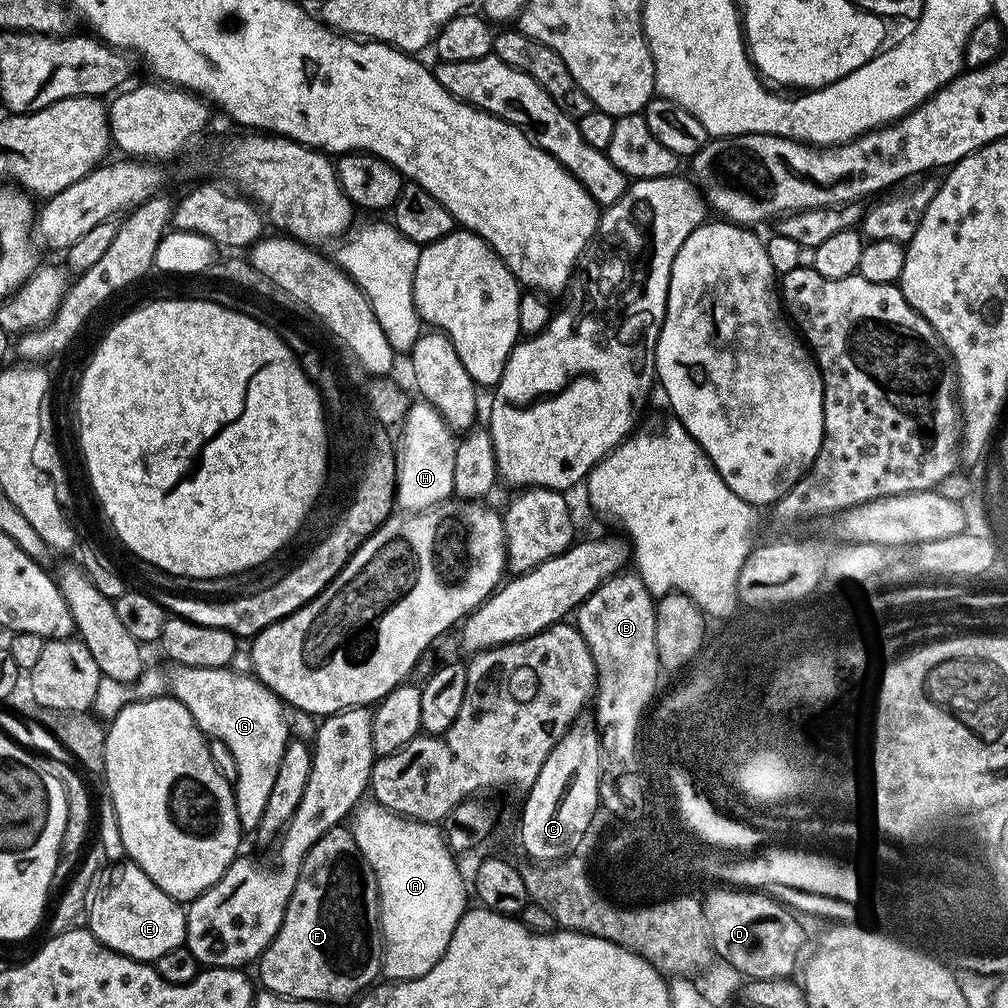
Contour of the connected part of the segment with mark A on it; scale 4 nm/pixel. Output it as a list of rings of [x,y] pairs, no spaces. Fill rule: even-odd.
[[[364,802],[351,813],[350,831],[362,858],[372,867],[380,899],[380,938],[384,942],[383,975],[389,981],[422,978],[446,954],[450,938],[469,907],[470,888],[456,865],[457,857],[436,824],[424,820],[409,820],[375,802]]]

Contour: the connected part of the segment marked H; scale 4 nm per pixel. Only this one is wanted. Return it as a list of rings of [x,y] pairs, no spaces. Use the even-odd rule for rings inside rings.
[[[411,403],[404,424],[397,469],[396,504],[404,512],[424,512],[453,495],[454,454],[457,441],[451,428],[432,404]]]

